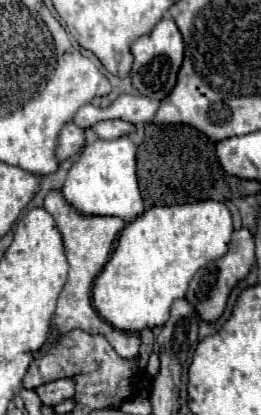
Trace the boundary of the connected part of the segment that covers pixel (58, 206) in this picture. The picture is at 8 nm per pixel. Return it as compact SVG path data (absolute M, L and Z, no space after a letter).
M61 189L51 191L45 197L43 207L53 215L53 219L57 221L61 233L63 233L63 245L65 245L65 253L67 253L67 261L69 261L69 277L67 283L57 299L57 311L55 311L55 327L59 333L67 333L71 329L83 329L91 335L105 335L105 339L113 345L113 349L125 357L131 359L139 353L139 335L135 333L127 333L127 331L117 331L113 325L105 323L105 319L101 319L101 315L91 307L91 287L93 287L93 279L101 273L101 269L105 267L115 239L119 237L119 233L125 229L125 221L119 217L99 217L99 215L83 215L77 209L73 209Z

